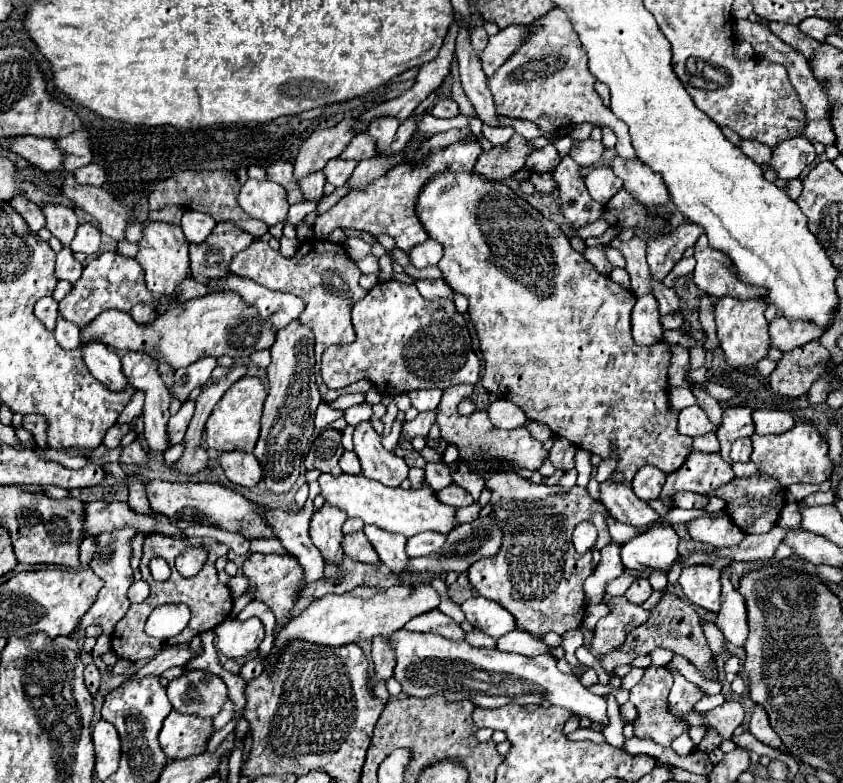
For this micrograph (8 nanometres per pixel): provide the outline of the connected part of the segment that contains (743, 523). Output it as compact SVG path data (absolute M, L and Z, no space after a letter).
M756 472L750 478L734 478L734 482L730 482L728 486L722 486L720 490L716 490L712 494L722 496L726 500L728 516L746 534L764 534L768 530L772 530L772 526L776 524L778 514L780 514L780 510L784 506L784 490L782 490L782 486L774 478L768 478L768 476L760 474L760 472Z

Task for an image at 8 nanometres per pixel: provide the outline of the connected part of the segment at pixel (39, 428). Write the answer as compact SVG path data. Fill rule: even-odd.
M24 416L24 424L22 424L26 430L30 430L36 438L36 444L40 448L46 448L46 418L44 416Z

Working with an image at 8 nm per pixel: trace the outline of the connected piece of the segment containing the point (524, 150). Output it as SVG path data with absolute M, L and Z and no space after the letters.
M514 134L508 142L492 146L490 150L482 150L480 158L476 160L474 172L484 176L486 180L508 178L526 166L526 160L534 150L536 148L526 138Z

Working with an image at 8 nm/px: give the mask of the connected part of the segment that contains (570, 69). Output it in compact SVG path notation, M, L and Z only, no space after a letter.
M556 8L536 22L540 28L532 34L532 38L528 38L528 42L516 50L492 78L488 78L496 112L510 118L530 120L542 130L556 130L580 122L592 122L600 128L608 126L618 136L618 156L624 160L636 158L632 140L628 138L628 126L624 126L624 122L602 104L600 94L594 90L596 78L588 70L586 50L582 48L568 16Z

